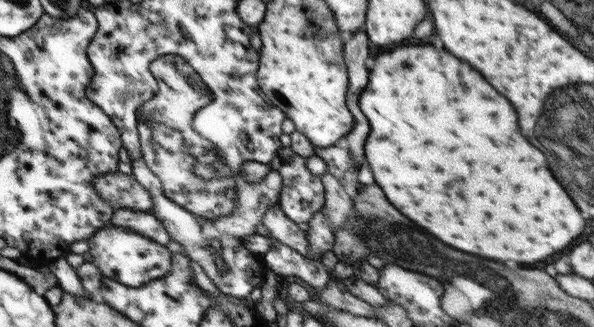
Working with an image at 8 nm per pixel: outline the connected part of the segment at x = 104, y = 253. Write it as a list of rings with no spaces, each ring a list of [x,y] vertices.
[[[105,225],[98,229],[88,240],[88,247],[94,263],[104,277],[109,277],[127,287],[141,287],[154,279],[165,277],[172,270],[171,252],[161,245],[136,231]]]

